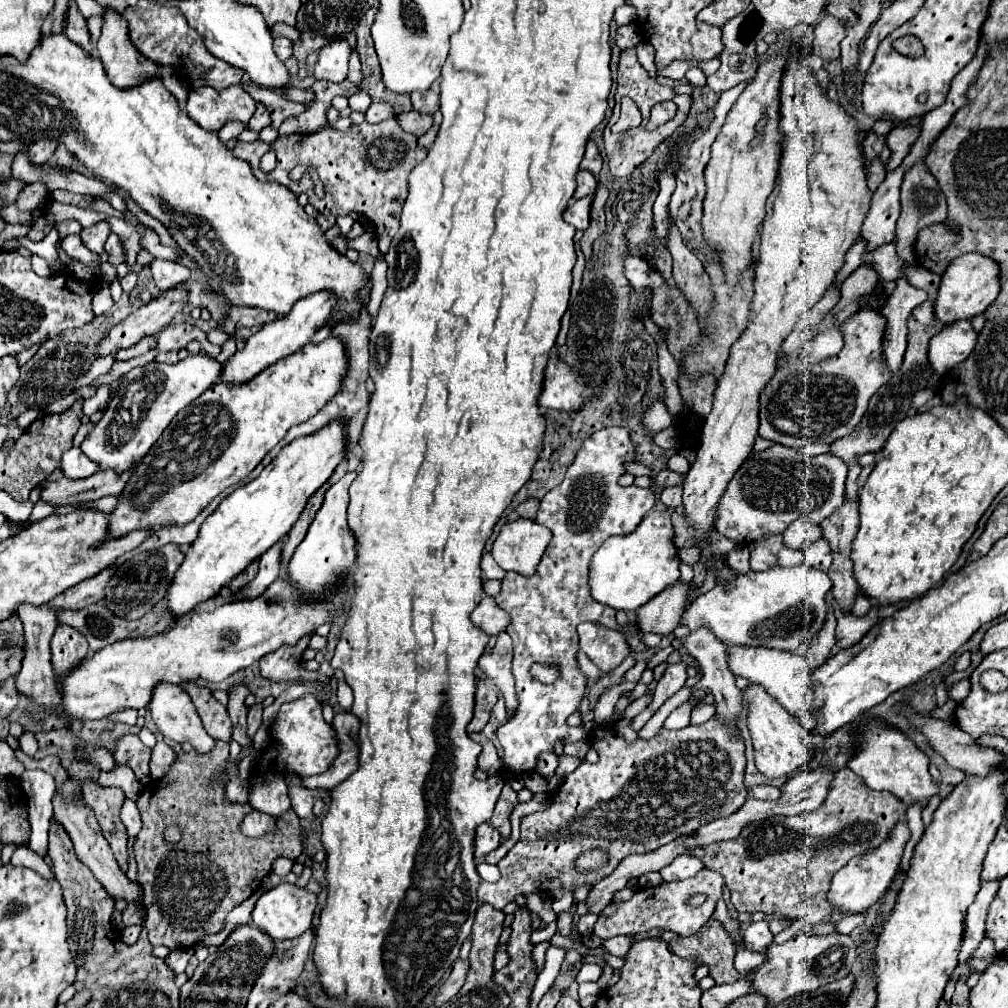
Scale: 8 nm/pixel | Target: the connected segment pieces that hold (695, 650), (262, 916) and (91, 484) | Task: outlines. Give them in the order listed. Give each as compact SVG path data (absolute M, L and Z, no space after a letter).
M700 627L696 631L690 631L684 639L682 645L686 647L686 651L700 663L704 677L698 681L698 687L702 689L710 689L710 693L716 699L716 715L728 723L738 723L738 713L742 709L742 697L740 697L740 689L734 685L734 677L732 673L728 673L728 663L726 663L726 645L712 633L710 627Z
M282 883L270 891L266 891L258 901L252 911L252 925L264 931L274 943L284 941L284 939L294 939L300 937L304 931L310 929L312 917L316 909L316 895L310 893L308 889L296 887L292 883Z
M132 469L124 477L114 477L116 473L94 473L84 481L64 481L64 477L56 481L42 481L40 501L50 505L74 505L96 501L104 495L116 495L124 489L130 473Z

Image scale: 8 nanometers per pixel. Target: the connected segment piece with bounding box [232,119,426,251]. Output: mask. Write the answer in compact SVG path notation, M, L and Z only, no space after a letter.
M386 119L378 125L370 125L364 121L360 125L352 125L348 131L324 129L314 135L284 135L278 137L270 145L270 149L276 153L278 159L278 167L270 175L264 175L260 171L260 155L268 151L268 145L264 141L258 139L254 143L238 143L232 153L238 159L246 161L252 173L260 177L260 181L276 181L292 191L294 187L288 179L290 169L296 165L316 167L316 173L324 183L324 197L314 201L312 205L320 213L332 213L336 217L348 215L352 211L368 217L374 223L380 251L388 251L390 241L398 231L402 205L408 195L408 173L426 157L426 149L418 145L416 135L400 129L396 119Z

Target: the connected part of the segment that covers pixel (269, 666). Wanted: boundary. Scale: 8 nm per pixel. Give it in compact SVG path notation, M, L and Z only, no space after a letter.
M302 637L296 645L282 645L280 649L260 659L260 675L268 681L316 681L314 673L302 667L302 653L308 647L310 637Z

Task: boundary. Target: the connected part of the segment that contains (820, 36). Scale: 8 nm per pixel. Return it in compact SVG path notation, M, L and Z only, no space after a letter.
M826 15L816 25L816 37L814 37L814 53L824 61L836 61L840 57L840 43L846 37L844 23L838 17Z

